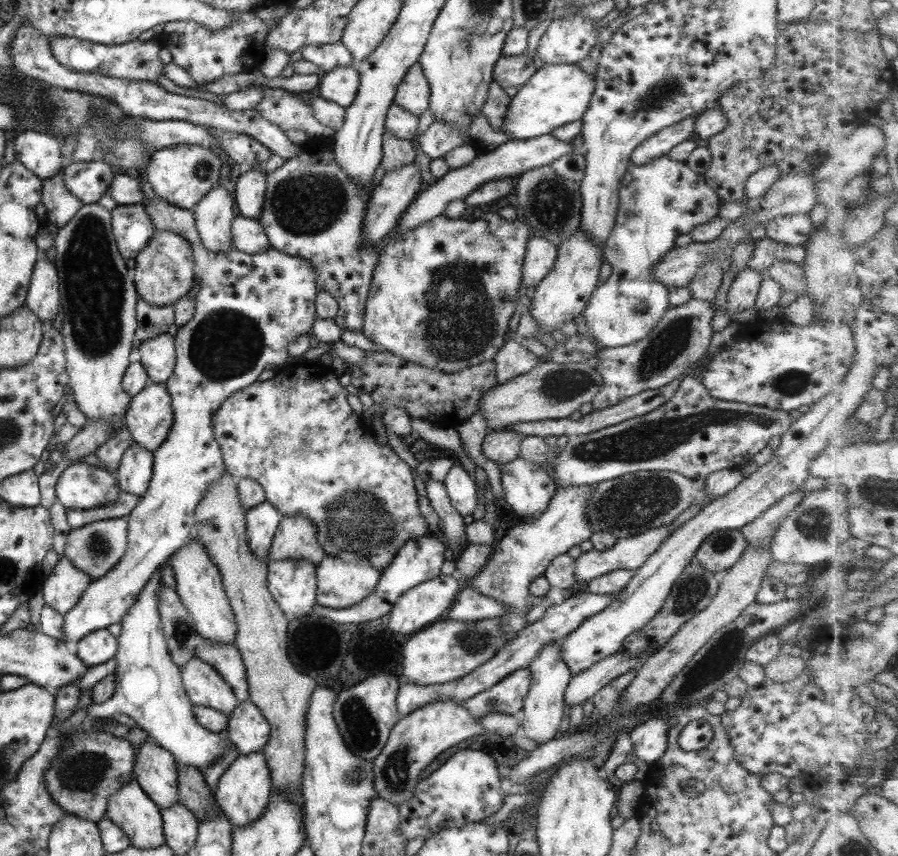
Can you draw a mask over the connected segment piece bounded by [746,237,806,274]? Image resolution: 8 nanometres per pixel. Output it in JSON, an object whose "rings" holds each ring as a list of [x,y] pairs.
{"rings":[[[765,237],[753,241],[746,268],[765,274],[775,259],[790,260],[795,264],[803,266],[805,255],[806,252],[802,246],[789,246],[788,244],[778,243],[775,240],[771,240],[771,238]]]}

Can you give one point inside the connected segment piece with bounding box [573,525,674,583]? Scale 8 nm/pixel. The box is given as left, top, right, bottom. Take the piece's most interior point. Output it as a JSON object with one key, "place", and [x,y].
{"place":[629,553]}

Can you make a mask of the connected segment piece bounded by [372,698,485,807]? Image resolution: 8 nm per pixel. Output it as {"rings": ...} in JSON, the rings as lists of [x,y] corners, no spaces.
{"rings":[[[438,700],[430,702],[401,717],[390,730],[381,752],[372,760],[375,795],[393,807],[409,803],[413,789],[420,780],[419,773],[445,748],[455,746],[471,736],[483,734],[484,728],[474,720],[460,702]]]}

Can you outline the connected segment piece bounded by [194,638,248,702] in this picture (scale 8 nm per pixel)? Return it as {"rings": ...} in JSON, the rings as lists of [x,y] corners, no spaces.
{"rings":[[[200,638],[196,648],[196,659],[209,663],[215,672],[231,687],[239,702],[248,700],[248,684],[241,657],[232,644],[216,644]]]}

